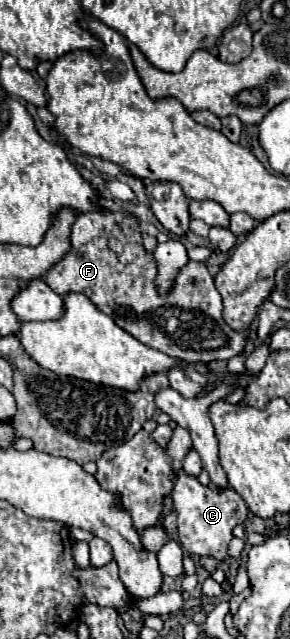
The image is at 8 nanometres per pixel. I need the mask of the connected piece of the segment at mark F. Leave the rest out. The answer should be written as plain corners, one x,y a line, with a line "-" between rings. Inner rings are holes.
98,209
82,213
76,219
72,227
72,251
46,273
44,281
60,295
84,293
102,313
112,317
118,327
146,347
158,349
170,357
208,365
216,359
232,359
242,353
246,335
236,333
226,323
222,325
222,299
204,263
188,261
166,295
156,291
156,273
154,255
142,245
140,221
128,213
-
110,237
118,237
124,243
120,257
108,249
106,241
-
172,317
178,321
178,327
170,333
168,321

